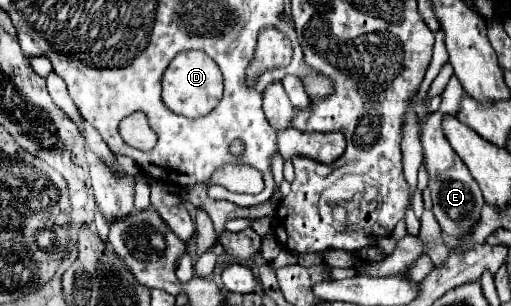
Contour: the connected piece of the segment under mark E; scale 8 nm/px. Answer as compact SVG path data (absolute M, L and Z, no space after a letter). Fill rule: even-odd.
M450 78L444 94L442 94L442 106L438 112L430 114L426 118L426 122L422 124L422 136L420 136L420 142L422 142L422 148L424 148L424 166L430 174L430 194L432 194L432 202L434 202L434 216L440 224L440 228L452 236L452 238L462 238L470 232L472 224L478 220L480 216L480 208L484 204L484 198L482 198L482 192L476 184L476 180L470 176L466 164L460 160L460 156L452 150L452 146L448 144L448 140L444 140L444 134L442 134L442 126L440 126L440 120L444 114L456 114L458 112L458 102L464 94L464 88L460 88L460 80L456 78Z

